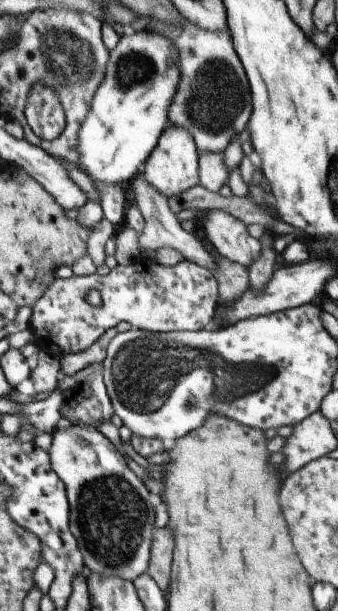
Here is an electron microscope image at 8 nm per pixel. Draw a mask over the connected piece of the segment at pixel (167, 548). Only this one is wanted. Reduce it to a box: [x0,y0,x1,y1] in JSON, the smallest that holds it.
[146,526,173,593]

